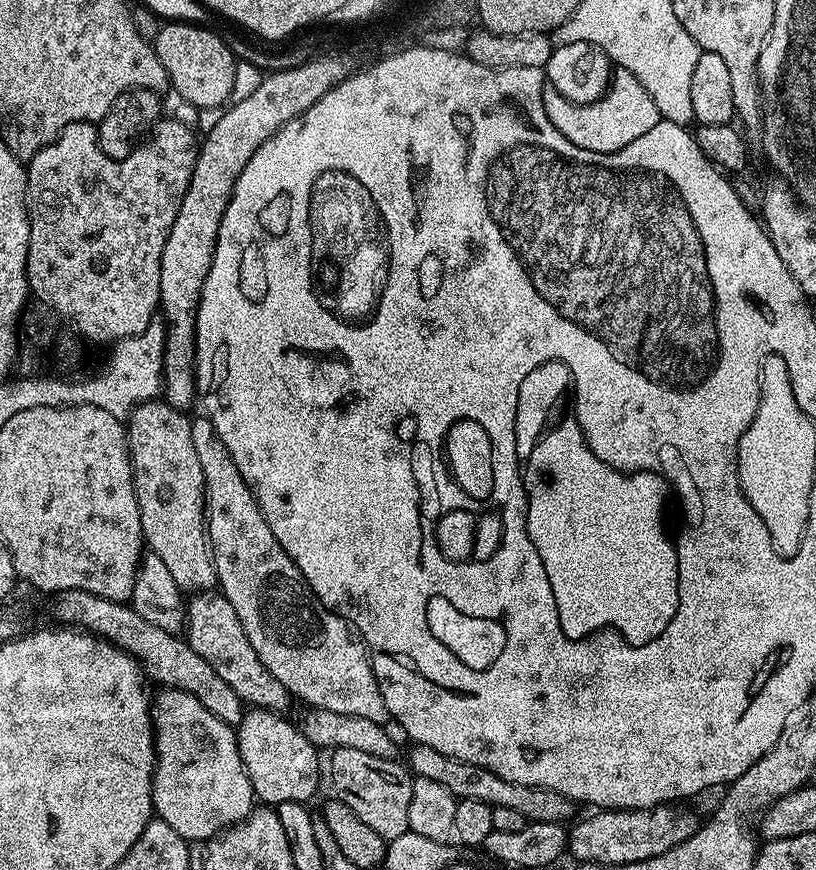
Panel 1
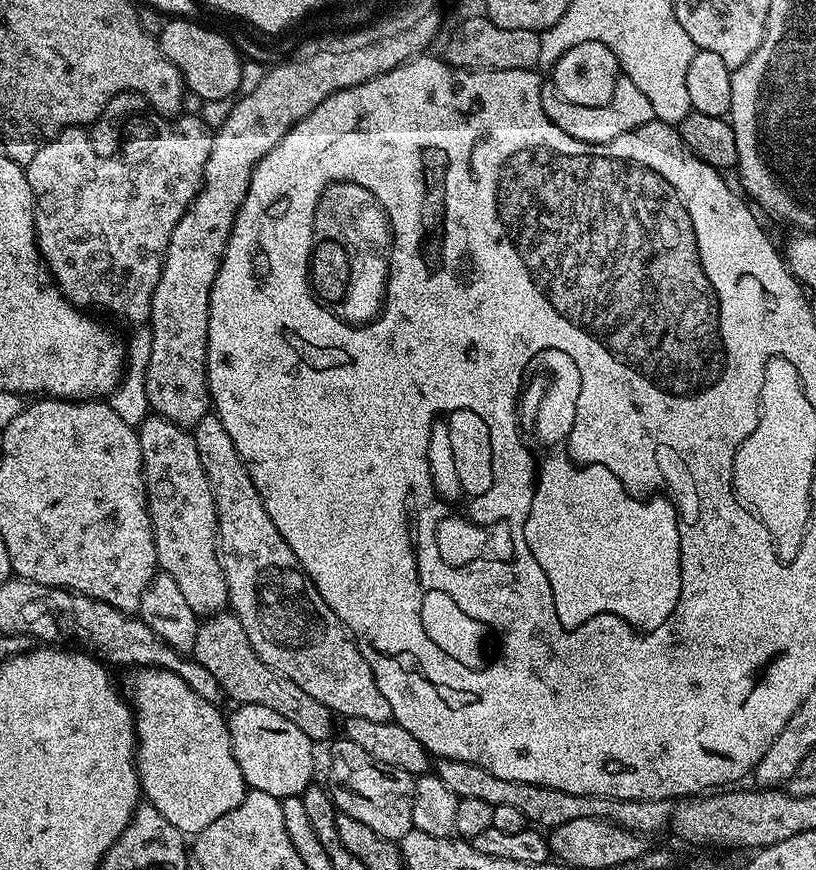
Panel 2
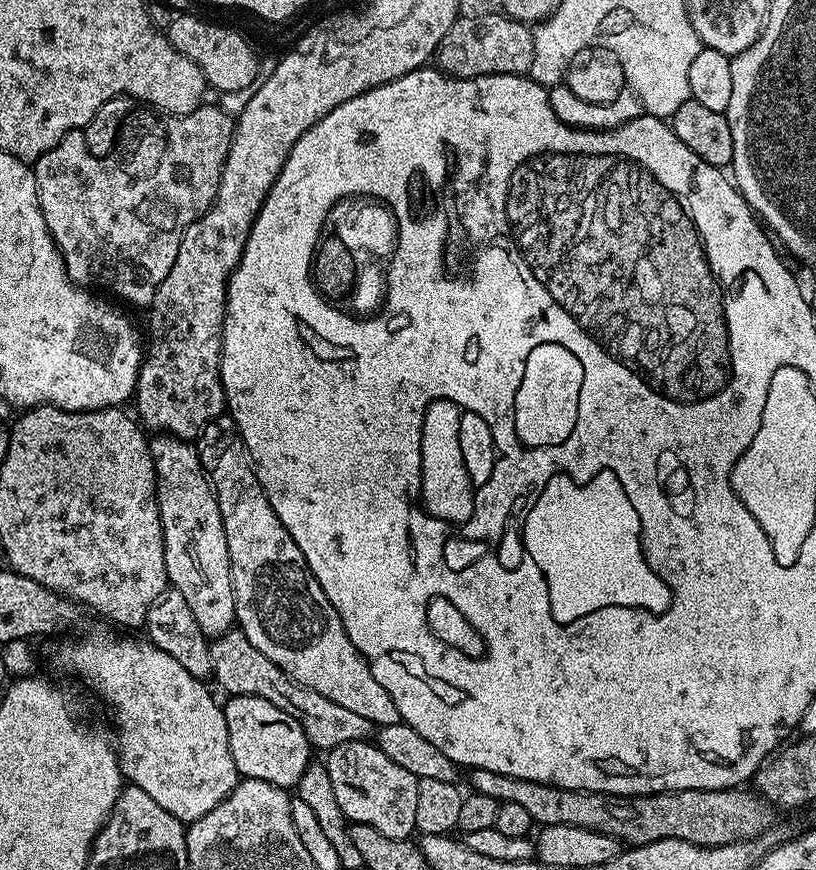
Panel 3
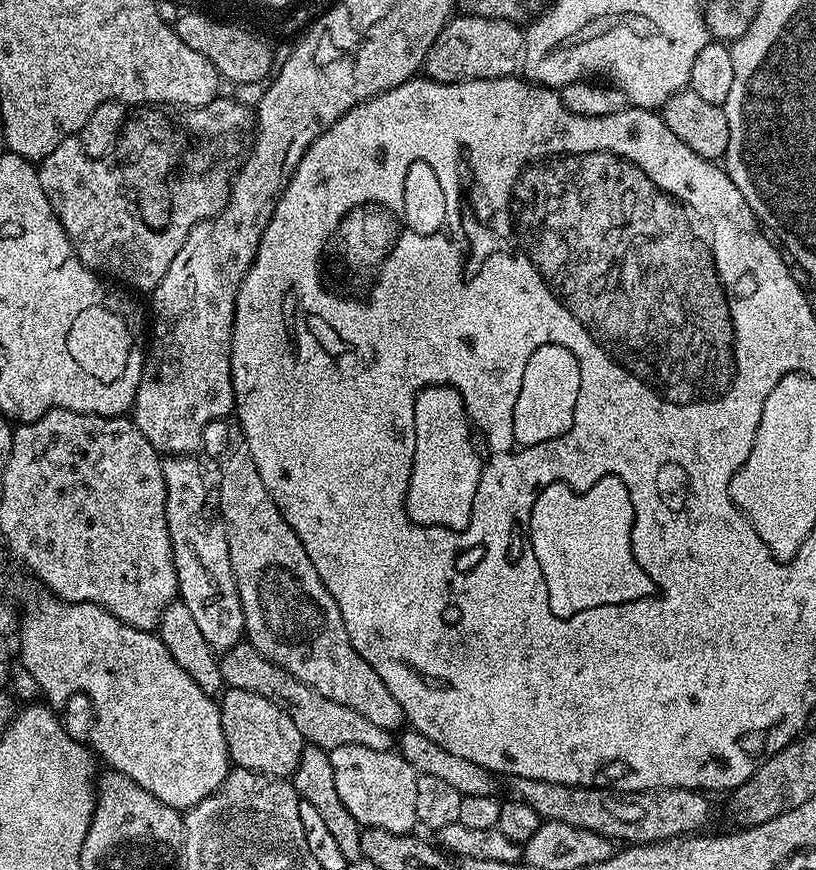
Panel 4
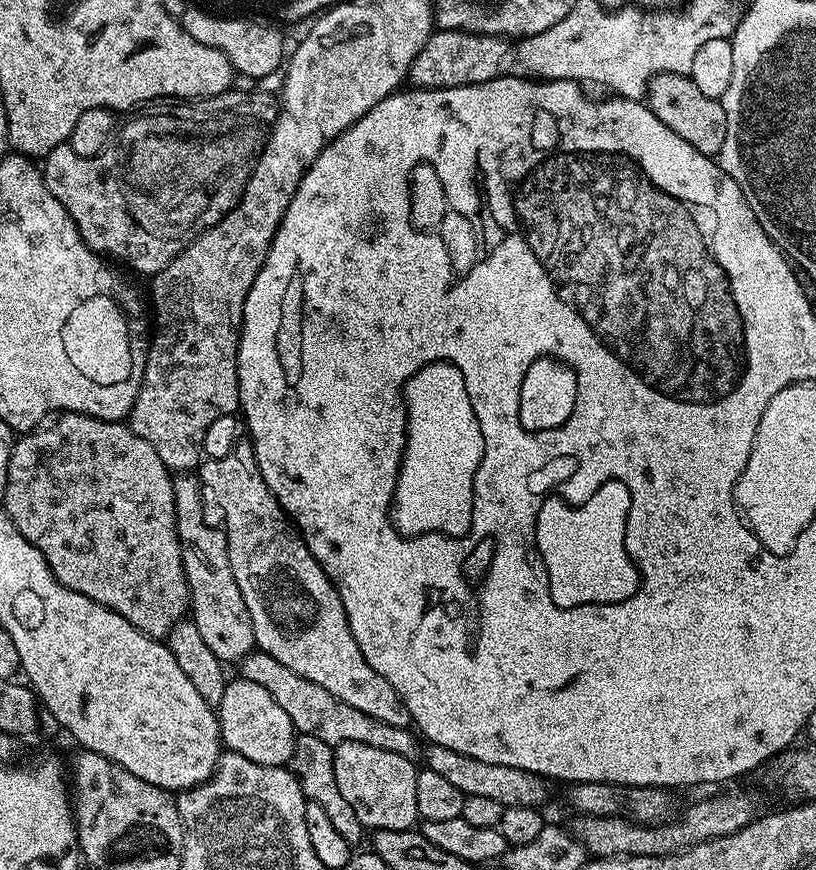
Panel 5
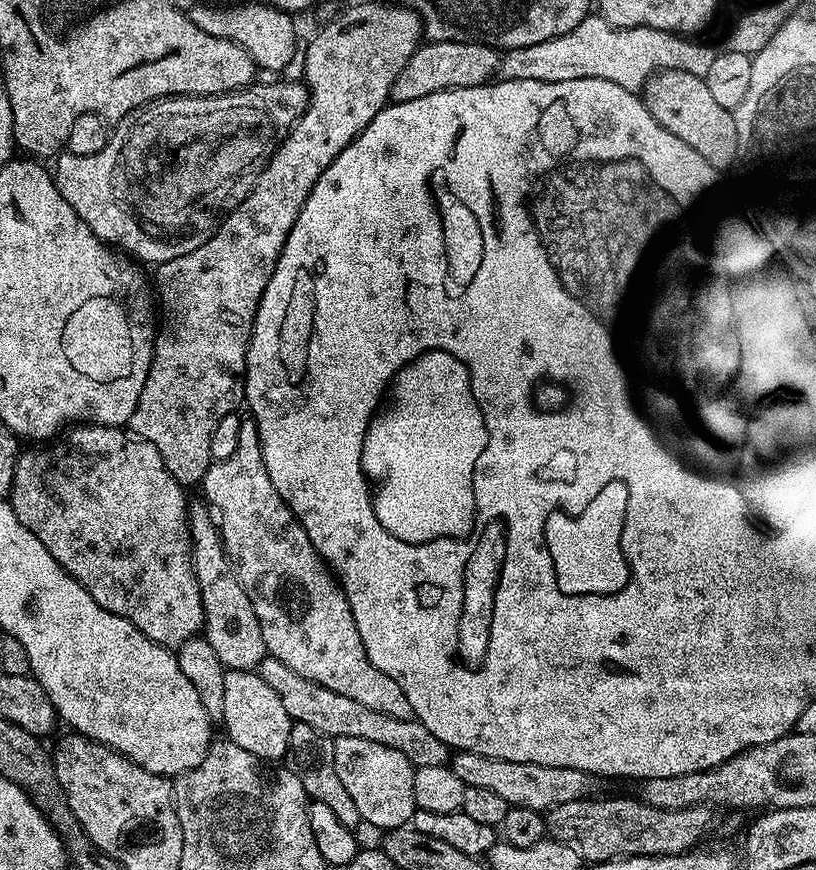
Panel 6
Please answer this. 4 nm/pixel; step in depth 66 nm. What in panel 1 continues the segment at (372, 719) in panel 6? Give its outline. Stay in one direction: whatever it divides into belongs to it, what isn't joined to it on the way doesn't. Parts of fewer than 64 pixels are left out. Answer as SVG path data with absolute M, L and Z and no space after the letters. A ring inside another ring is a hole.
M219 591L198 592L187 601L186 639L188 645L201 658L206 658L206 663L234 689L234 694L238 694L238 698L244 701L245 705L284 714L289 711L287 708L294 704L294 697L286 690L286 686L282 686L282 682L278 682L278 678L274 678L274 674L270 674L270 670L262 666L258 654L254 654L250 638L246 638L246 630L242 630L242 622L238 622L238 614L234 614L234 606L230 606L230 602Z

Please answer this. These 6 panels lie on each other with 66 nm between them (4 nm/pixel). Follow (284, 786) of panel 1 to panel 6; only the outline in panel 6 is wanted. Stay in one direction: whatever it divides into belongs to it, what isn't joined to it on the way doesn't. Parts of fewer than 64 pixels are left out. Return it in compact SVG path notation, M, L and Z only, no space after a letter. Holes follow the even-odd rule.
M242 670L225 671L226 699L222 701L224 719L222 727L225 728L227 739L234 741L242 750L250 750L250 754L257 761L280 760L283 761L288 754L290 730L294 721L286 709L282 707L278 694L262 682L259 671L243 672Z

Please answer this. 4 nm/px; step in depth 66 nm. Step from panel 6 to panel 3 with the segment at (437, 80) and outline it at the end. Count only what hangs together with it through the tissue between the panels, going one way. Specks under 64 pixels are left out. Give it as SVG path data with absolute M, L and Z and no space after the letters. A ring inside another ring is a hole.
M463 15L446 32L446 37L436 48L434 57L441 71L456 79L493 76L494 74L527 75L534 58L532 28L520 20L504 15Z

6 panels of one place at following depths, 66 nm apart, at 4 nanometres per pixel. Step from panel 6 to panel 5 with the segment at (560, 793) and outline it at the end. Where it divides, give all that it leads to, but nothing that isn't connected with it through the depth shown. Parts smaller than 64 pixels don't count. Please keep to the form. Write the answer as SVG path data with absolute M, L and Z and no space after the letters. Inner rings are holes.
M428 744L422 752L423 763L434 774L442 774L453 786L462 790L464 797L491 798L509 808L510 806L530 806L540 808L548 796L549 781L538 774L530 774L526 770L514 770L514 766L502 766L494 762L478 762L478 758L470 758L466 754L458 754L458 750L450 750L446 746Z

